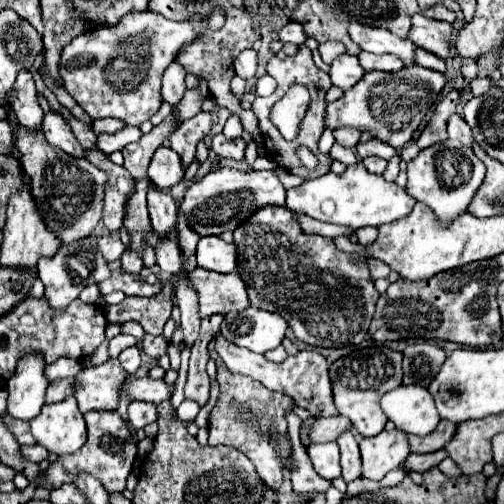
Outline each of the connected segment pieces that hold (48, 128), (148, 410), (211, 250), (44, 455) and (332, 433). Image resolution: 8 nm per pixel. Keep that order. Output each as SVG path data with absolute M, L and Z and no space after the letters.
M48 111L44 115L44 133L46 133L46 139L48 143L52 143L54 147L66 151L68 155L72 157L86 157L84 149L80 147L78 139L74 137L70 125L64 121L64 117L60 113L54 113L54 111Z
M132 401L128 407L128 417L134 429L142 429L158 419L158 411L154 403L144 403L144 401Z
M202 237L198 241L196 249L196 259L198 265L216 271L216 273L232 273L236 271L236 245L226 243L220 237Z
M32 445L32 447L22 447L22 455L34 463L42 463L48 459L48 451L42 445Z
M342 415L328 417L328 419L316 419L316 423L310 429L310 439L312 439L312 443L336 441L346 431L352 431L352 423L350 423L350 419L346 419Z

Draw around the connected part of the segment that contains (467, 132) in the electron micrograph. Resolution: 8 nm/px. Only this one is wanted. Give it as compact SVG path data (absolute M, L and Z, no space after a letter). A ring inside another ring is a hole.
M452 113L448 117L448 135L450 139L458 139L466 147L472 145L472 129L468 127L468 123L464 123L464 117L460 113Z

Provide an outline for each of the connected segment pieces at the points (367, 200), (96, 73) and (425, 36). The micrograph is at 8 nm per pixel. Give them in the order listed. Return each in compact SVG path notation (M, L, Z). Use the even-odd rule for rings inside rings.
M362 161L346 167L342 175L328 171L318 179L310 179L300 187L288 189L286 207L294 213L304 213L316 221L336 223L336 225L350 225L358 227L380 227L384 223L394 223L406 215L410 215L416 199L410 197L402 187L396 183L388 183L382 175L370 173Z
M220 9L212 11L210 17L194 17L190 21L170 21L158 13L152 11L132 11L128 15L124 15L118 23L118 27L108 27L108 25L100 25L94 31L88 31L84 35L78 35L76 39L72 39L60 53L60 77L62 83L66 87L66 91L76 99L76 103L92 117L92 119L104 119L104 117L114 117L114 119L122 119L126 125L140 125L146 119L150 119L160 103L160 85L162 85L162 75L166 71L166 67L174 61L176 51L180 51L180 47L184 43L190 43L200 31L206 29L220 29L224 25L224 13ZM126 41L130 41L130 57L126 57L120 51L120 43L124 45Z
M424 15L412 17L412 31L408 33L408 39L418 47L434 53L436 57L448 59L450 37L452 37L452 25L444 21L426 19Z

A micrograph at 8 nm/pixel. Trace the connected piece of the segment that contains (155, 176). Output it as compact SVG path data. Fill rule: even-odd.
M162 145L152 155L146 177L156 189L164 191L184 179L184 165L180 163L180 157L170 147Z

